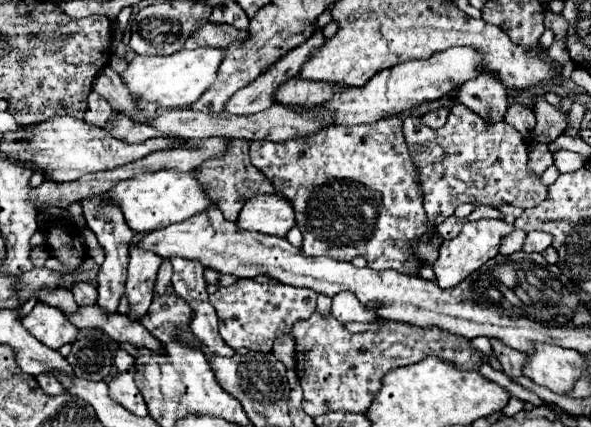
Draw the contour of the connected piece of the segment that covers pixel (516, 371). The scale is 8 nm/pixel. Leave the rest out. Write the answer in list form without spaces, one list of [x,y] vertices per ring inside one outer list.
[[[491,339],[491,345],[493,345],[493,353],[495,357],[499,359],[499,363],[503,365],[503,371],[509,375],[509,377],[521,377],[523,375],[523,359],[527,355],[515,351],[515,349],[509,349],[505,347],[501,341],[497,339]]]

